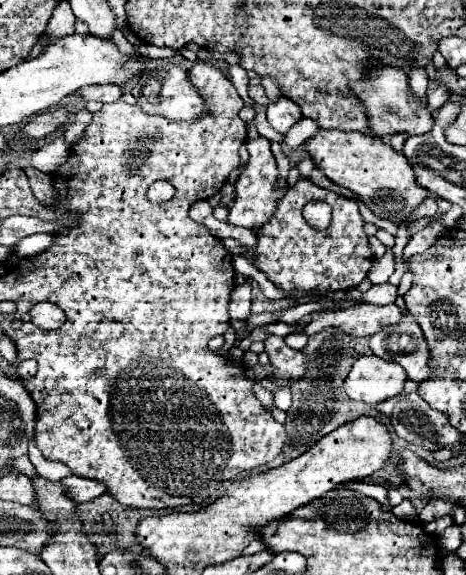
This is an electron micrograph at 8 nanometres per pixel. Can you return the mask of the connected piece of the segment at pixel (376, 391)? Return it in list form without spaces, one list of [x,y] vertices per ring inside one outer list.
[[[375,354],[355,360],[345,378],[345,392],[351,400],[377,406],[403,392],[407,372],[395,362],[387,362]]]

